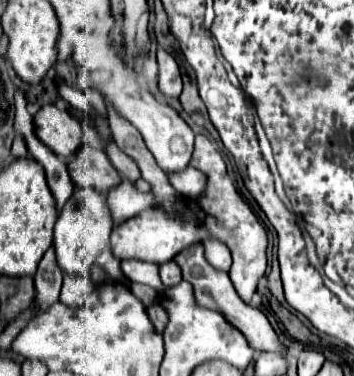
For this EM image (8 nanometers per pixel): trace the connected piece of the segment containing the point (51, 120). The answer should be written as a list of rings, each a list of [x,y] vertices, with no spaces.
[[[43,105],[33,121],[35,135],[63,159],[71,159],[83,145],[83,125],[69,111],[61,111],[55,105]]]

